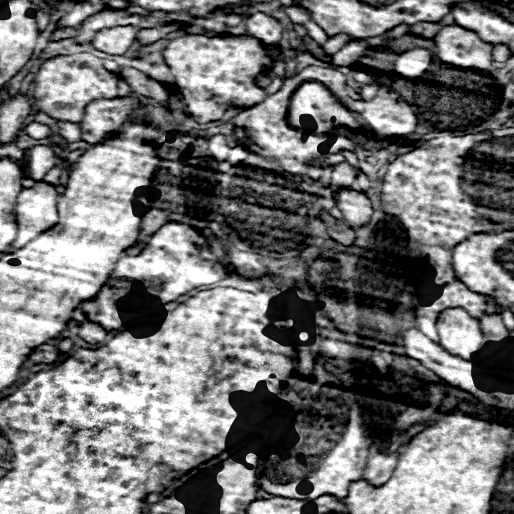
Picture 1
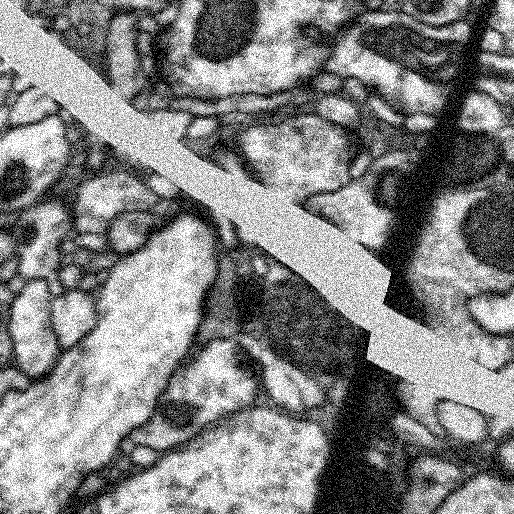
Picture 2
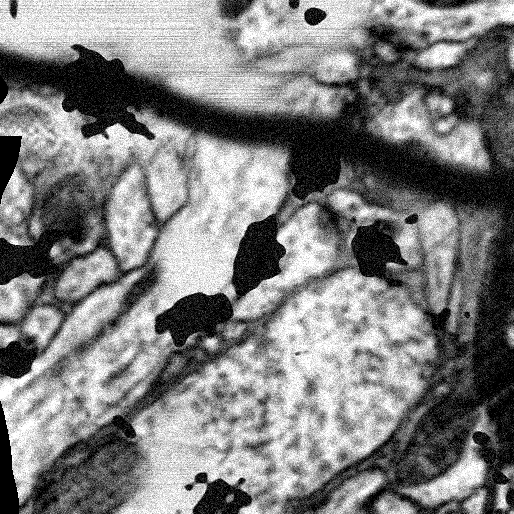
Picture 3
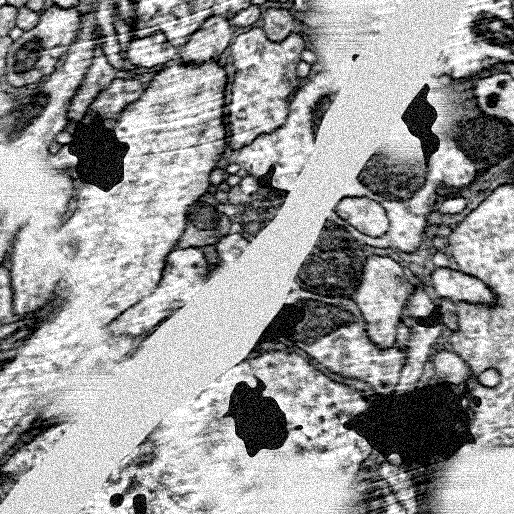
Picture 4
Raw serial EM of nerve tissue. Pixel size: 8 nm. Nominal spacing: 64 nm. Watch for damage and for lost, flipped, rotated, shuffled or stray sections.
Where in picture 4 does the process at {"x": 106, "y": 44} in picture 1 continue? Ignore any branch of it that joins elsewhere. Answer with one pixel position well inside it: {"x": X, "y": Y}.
{"x": 154, "y": 50}

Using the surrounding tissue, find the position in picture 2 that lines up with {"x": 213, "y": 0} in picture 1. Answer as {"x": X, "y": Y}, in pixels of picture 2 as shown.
{"x": 273, "y": 89}

